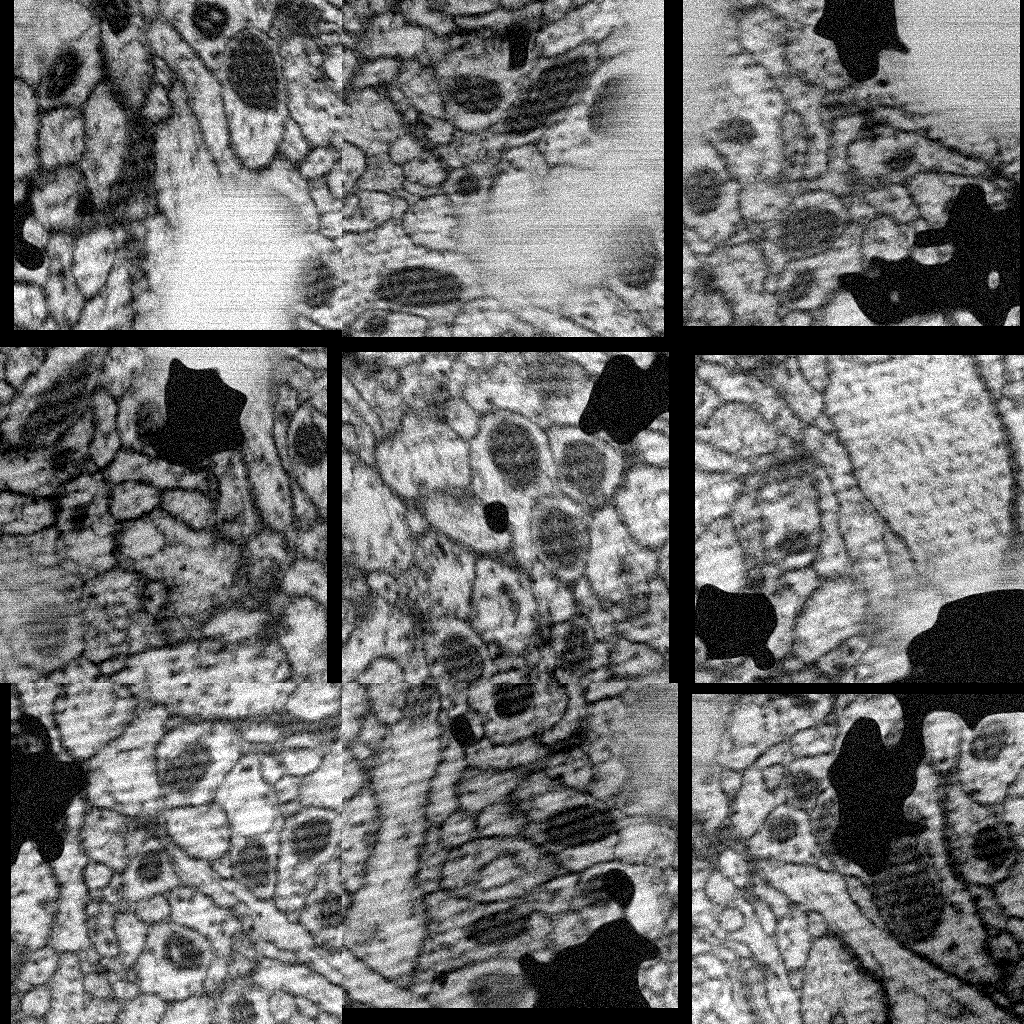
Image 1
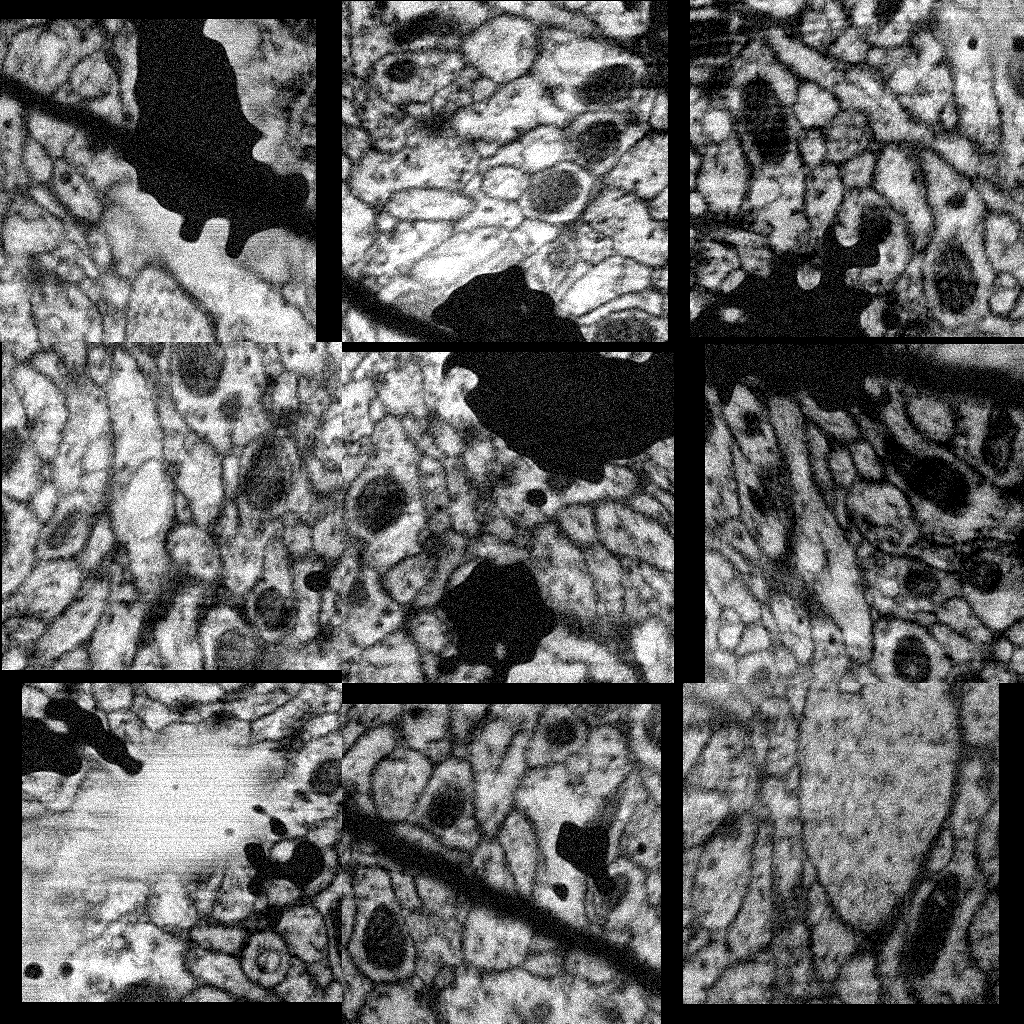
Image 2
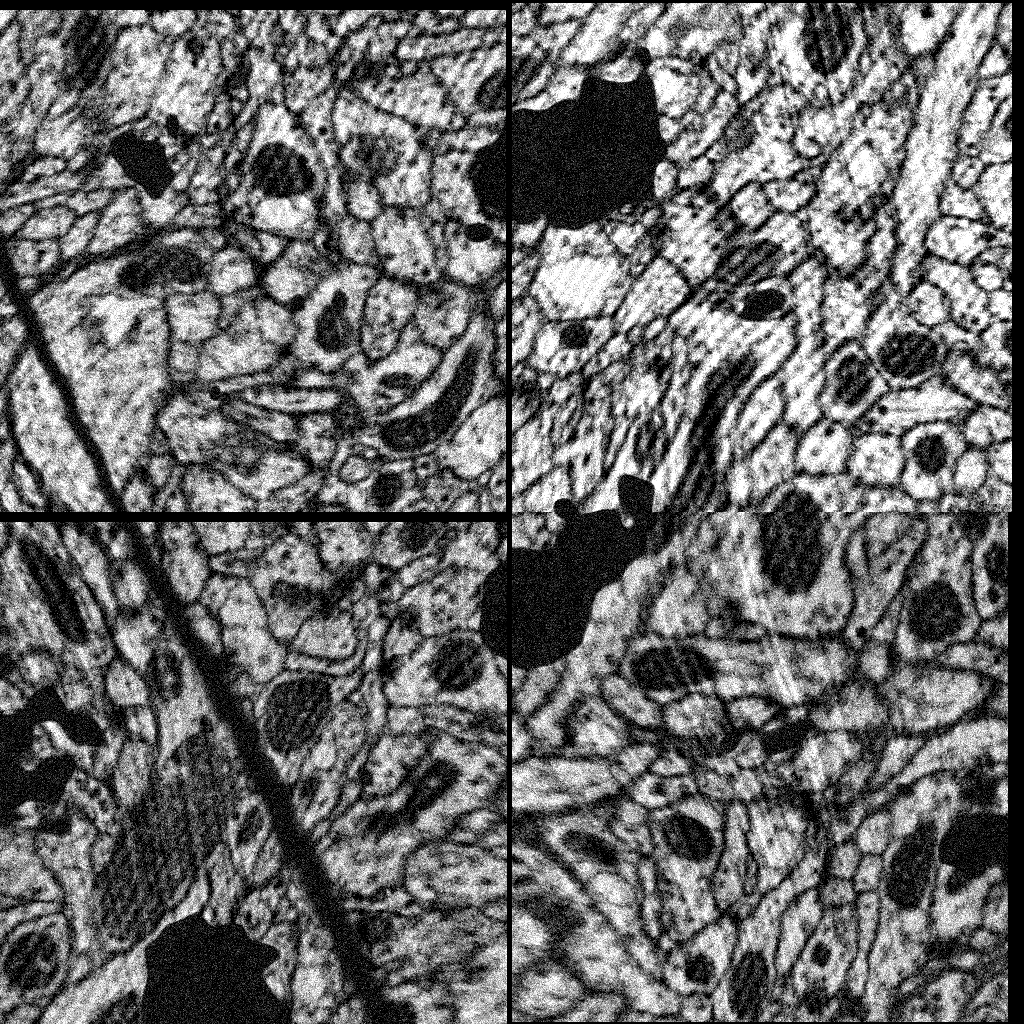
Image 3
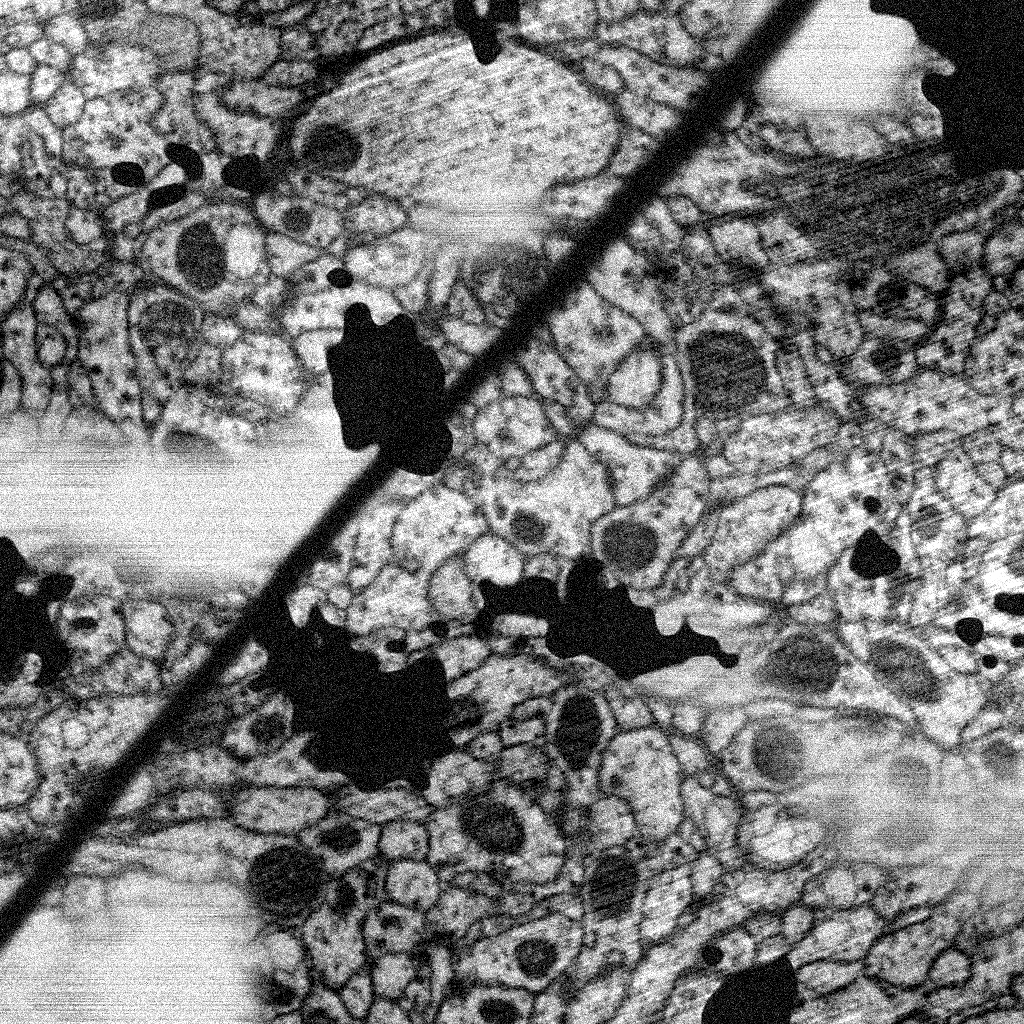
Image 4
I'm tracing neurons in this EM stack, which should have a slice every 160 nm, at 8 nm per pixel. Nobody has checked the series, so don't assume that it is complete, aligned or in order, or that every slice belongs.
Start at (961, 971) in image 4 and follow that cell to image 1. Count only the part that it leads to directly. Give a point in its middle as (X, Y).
(139, 1017)

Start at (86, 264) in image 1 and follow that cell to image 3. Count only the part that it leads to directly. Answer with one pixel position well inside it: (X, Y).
(928, 305)

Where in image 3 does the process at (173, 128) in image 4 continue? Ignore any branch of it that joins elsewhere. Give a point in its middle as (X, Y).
(180, 150)

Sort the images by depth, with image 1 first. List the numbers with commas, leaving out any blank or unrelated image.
1, 2, 3, 4

